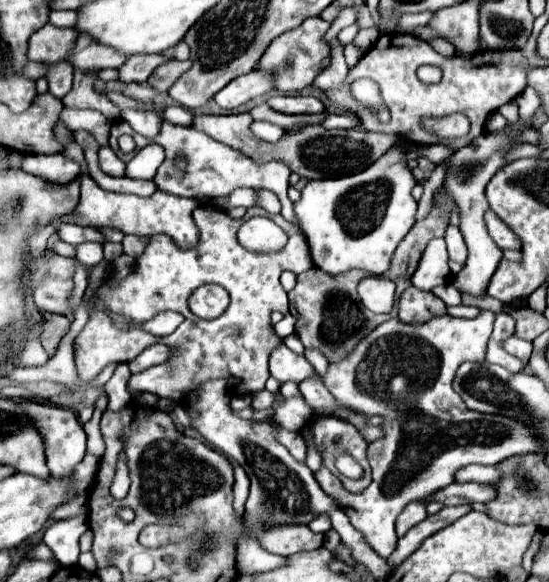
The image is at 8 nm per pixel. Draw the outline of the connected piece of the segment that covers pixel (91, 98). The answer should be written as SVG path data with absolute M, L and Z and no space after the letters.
M74 69L74 87L62 99L62 103L66 107L98 109L110 121L120 119L120 109L106 95L94 91L94 81L96 79L98 79L98 71L96 69L94 69L94 73L80 73L80 69Z

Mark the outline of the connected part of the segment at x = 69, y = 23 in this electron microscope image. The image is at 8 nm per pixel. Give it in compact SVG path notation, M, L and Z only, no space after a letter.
M54 11L50 13L50 23L54 23L56 27L74 27L76 25L76 11Z

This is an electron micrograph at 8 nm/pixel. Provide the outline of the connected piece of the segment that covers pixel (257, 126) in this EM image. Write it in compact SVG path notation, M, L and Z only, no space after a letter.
M254 121L252 123L252 131L262 141L270 141L270 143L276 143L284 135L284 129L282 127L278 127L274 123L268 123L268 121Z

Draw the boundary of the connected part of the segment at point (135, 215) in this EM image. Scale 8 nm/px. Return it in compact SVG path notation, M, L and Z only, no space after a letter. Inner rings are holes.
M80 172L80 199L78 207L74 209L74 213L68 213L62 217L62 221L70 221L70 223L78 223L82 227L116 227L126 235L158 235L158 233L166 233L170 235L180 247L192 247L198 241L198 229L192 221L192 211L200 205L196 199L186 199L186 197L178 197L172 193L164 193L164 191L156 191L150 197L138 197L138 195L126 195L126 193L112 193L112 191L104 191L102 187L98 187L98 183L89 175ZM160 217L164 217L168 221L168 227L162 227Z

